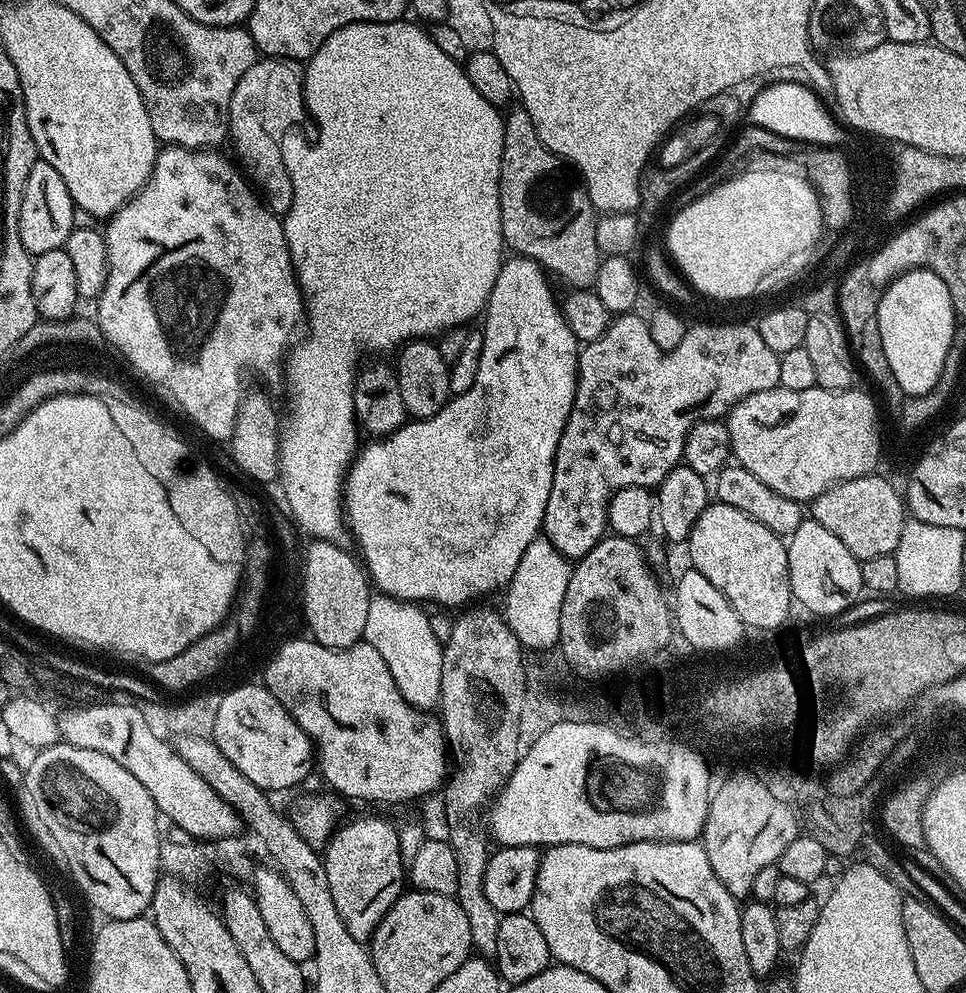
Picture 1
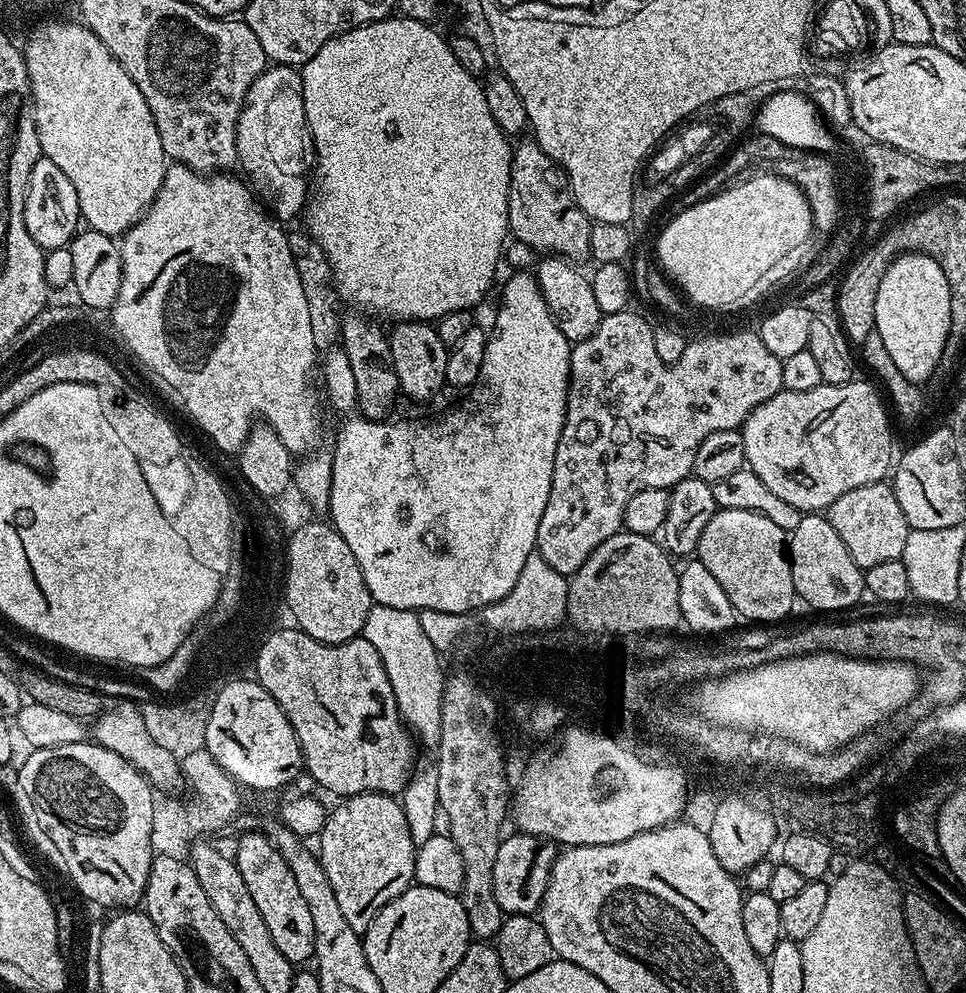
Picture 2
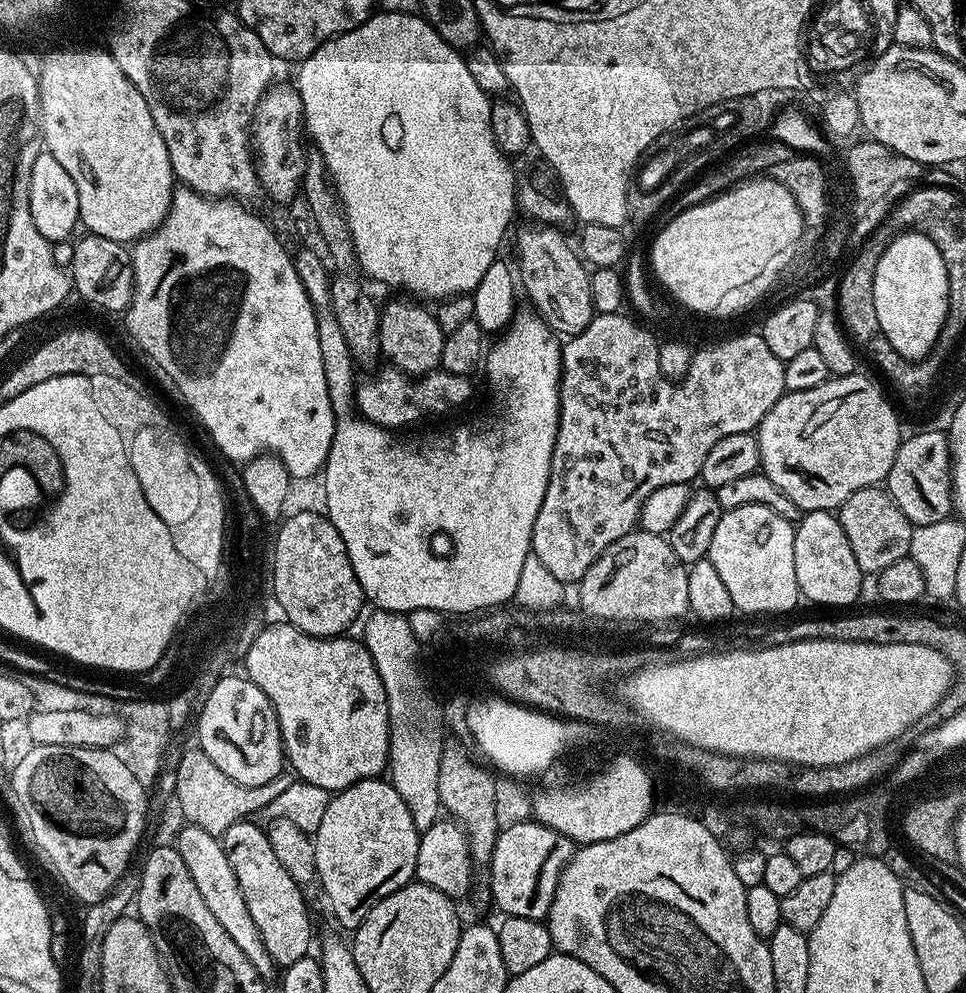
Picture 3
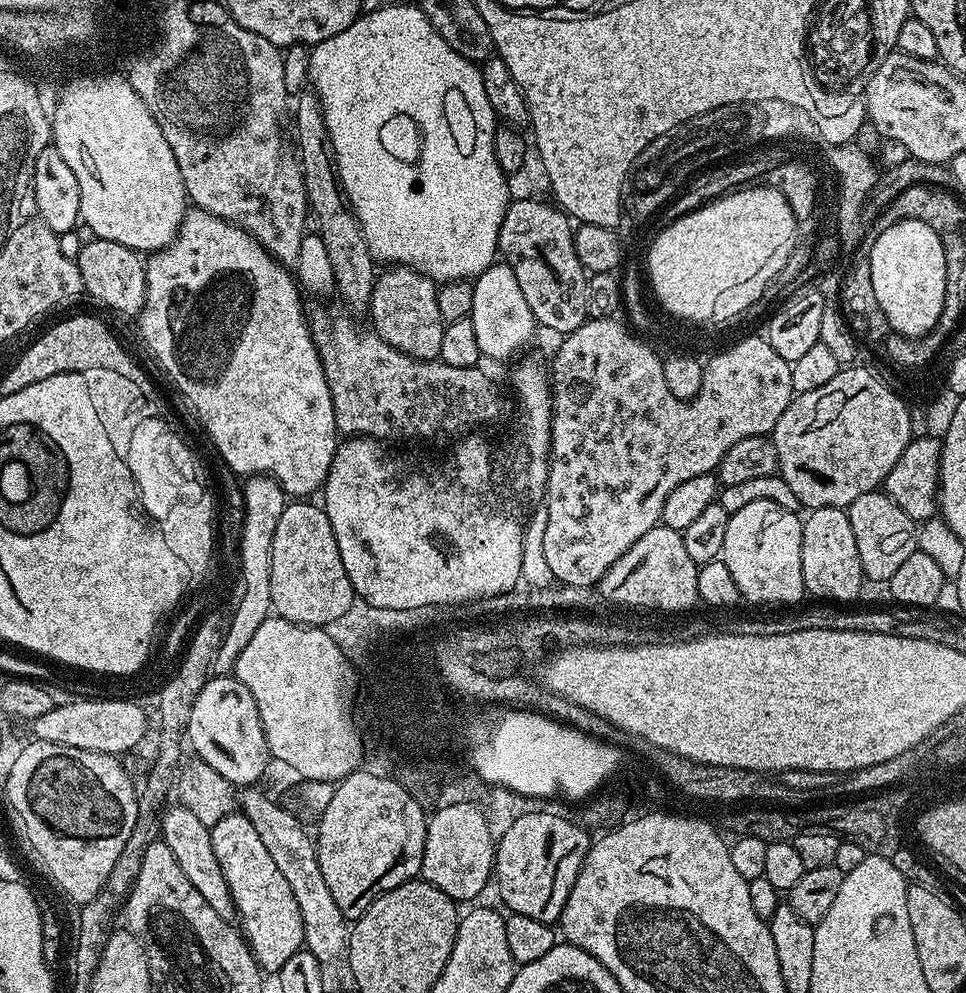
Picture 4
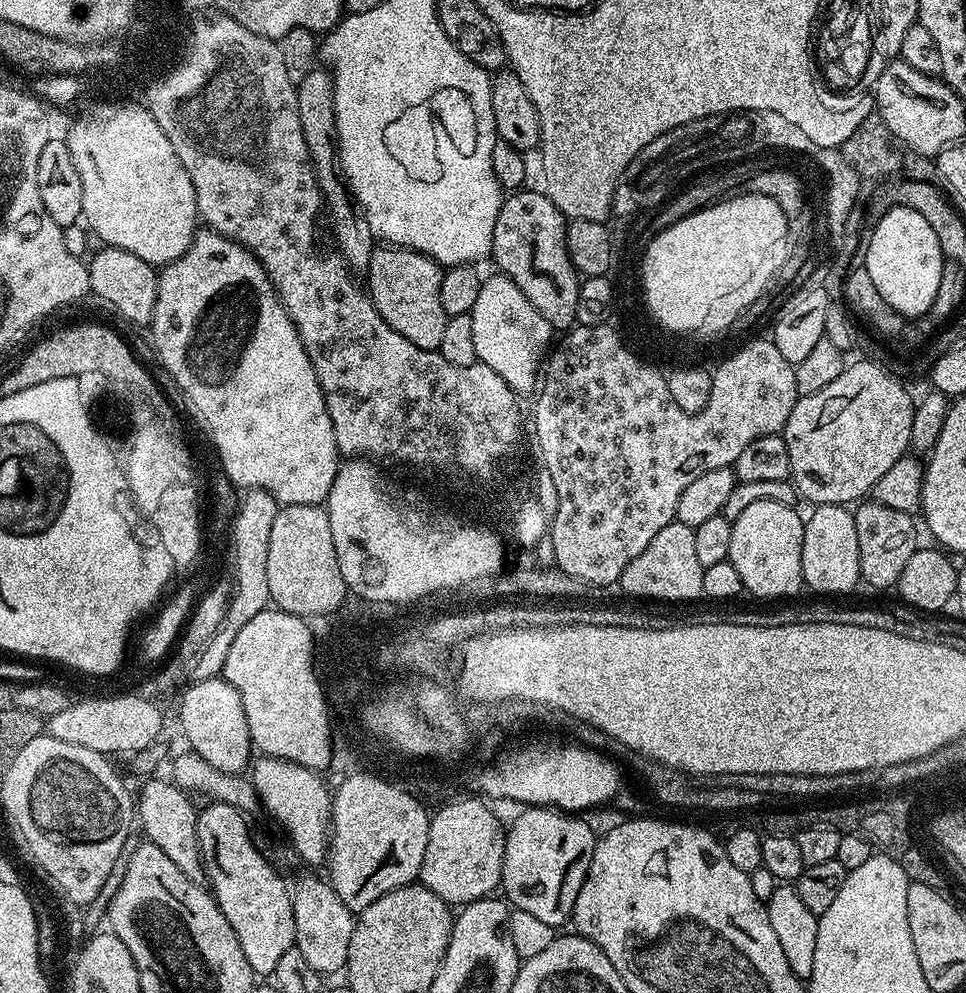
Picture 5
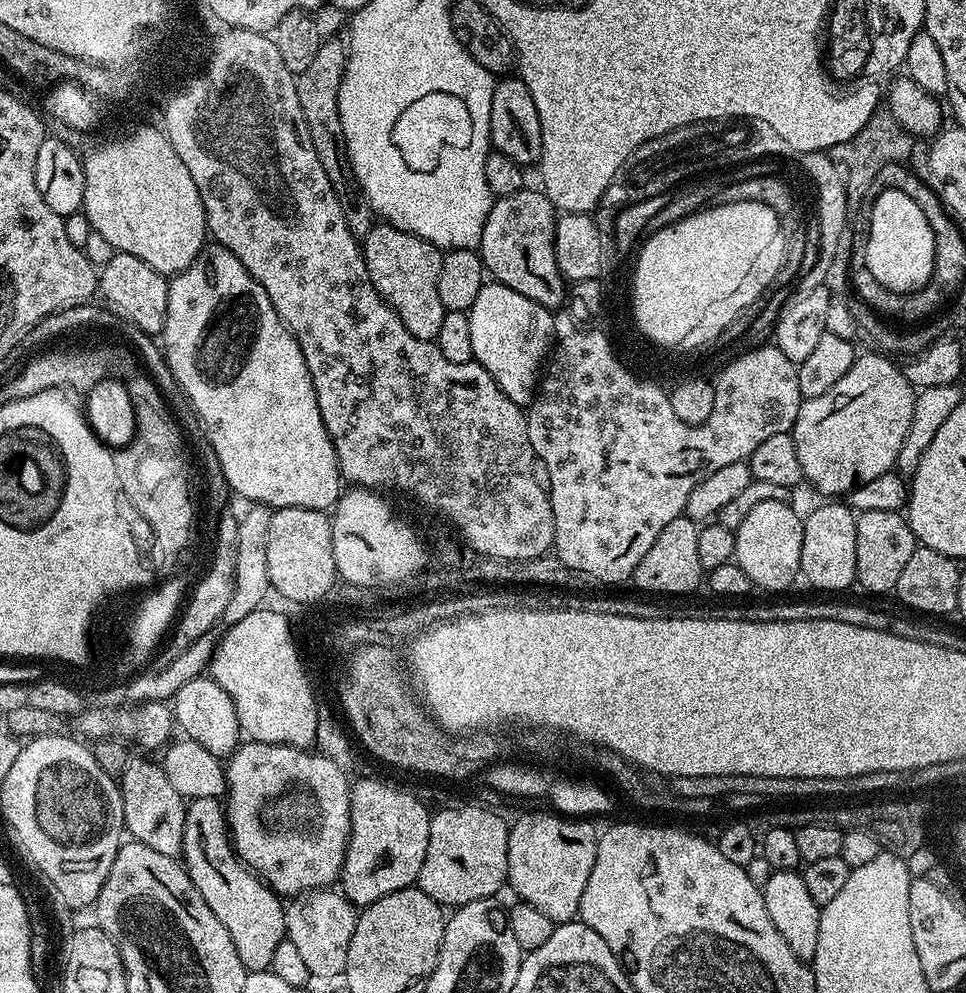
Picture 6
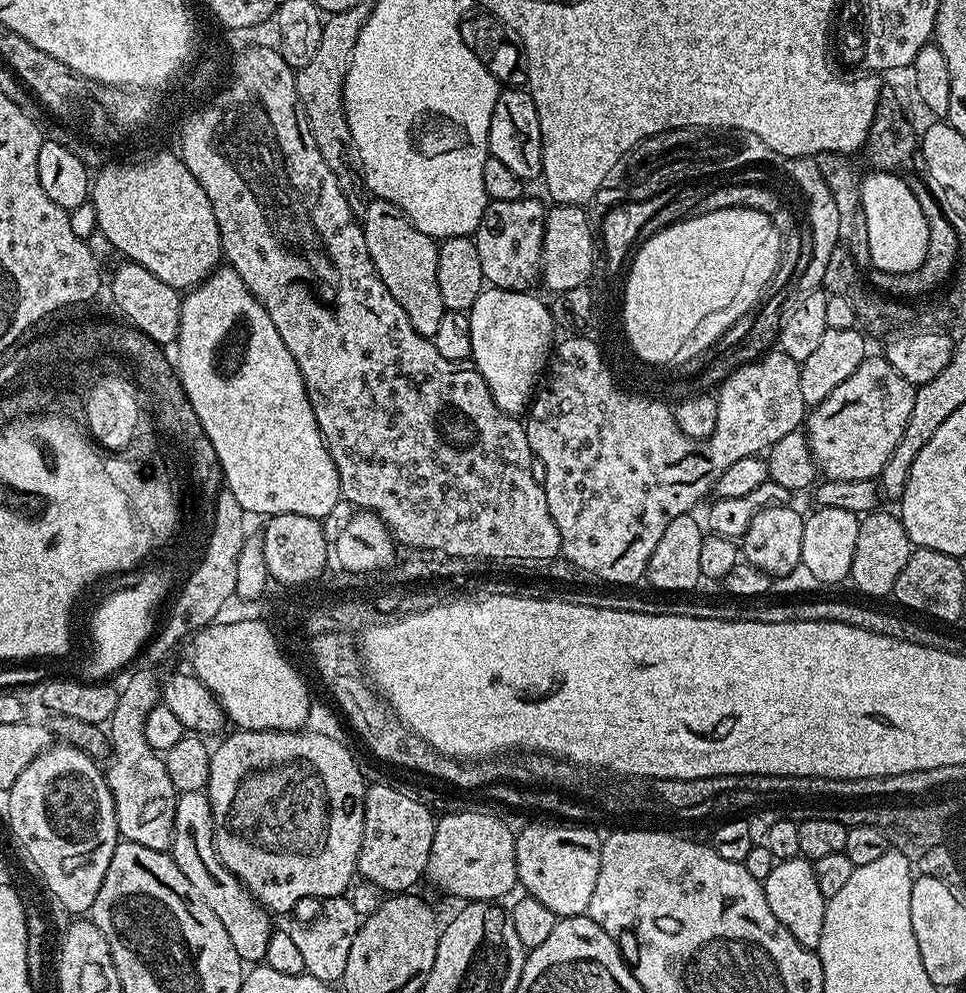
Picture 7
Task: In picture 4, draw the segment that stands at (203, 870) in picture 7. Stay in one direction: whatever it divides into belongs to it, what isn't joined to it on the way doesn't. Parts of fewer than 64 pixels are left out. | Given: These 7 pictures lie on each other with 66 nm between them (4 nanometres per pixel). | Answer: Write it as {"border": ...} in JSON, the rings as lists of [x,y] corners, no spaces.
{"border":[[[231,811],[210,831],[214,858],[218,858],[226,886],[230,886],[230,898],[236,907],[238,927],[248,941],[256,965],[265,974],[278,973],[288,959],[304,948],[302,914],[298,911],[294,893],[290,891],[290,882],[286,882],[274,858],[270,858],[261,836],[254,831],[250,818],[246,818],[243,812]]]}

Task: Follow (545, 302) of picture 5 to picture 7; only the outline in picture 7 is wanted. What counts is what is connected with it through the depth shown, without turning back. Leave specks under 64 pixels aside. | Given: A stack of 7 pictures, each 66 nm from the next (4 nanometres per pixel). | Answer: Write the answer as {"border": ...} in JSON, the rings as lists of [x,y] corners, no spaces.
{"border":[[[521,198],[510,202],[493,200],[484,211],[482,222],[476,227],[474,239],[478,246],[478,259],[482,262],[482,274],[491,287],[527,292],[532,283],[541,279],[542,242],[548,213],[545,205],[536,200]]]}

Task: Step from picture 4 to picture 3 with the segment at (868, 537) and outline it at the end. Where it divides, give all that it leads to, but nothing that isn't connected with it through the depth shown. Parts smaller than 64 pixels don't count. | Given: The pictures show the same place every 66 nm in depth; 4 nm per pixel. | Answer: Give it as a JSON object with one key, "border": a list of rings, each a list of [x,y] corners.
{"border":[[[883,487],[860,489],[852,493],[838,509],[840,525],[846,530],[846,538],[850,541],[850,550],[854,550],[854,558],[858,558],[861,573],[878,574],[886,570],[886,566],[898,562],[910,550],[913,524],[906,514],[898,510],[898,506]]]}

